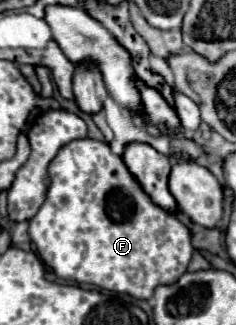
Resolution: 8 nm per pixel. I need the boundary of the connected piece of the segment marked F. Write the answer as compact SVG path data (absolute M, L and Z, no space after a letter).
M82 138L66 144L50 162L48 174L50 186L46 200L30 220L30 240L36 244L42 262L50 266L58 278L78 284L96 284L104 290L148 300L156 286L176 284L178 276L188 270L194 252L194 246L190 248L190 230L174 214L150 200L138 180L128 172L122 158L112 154L106 142Z

